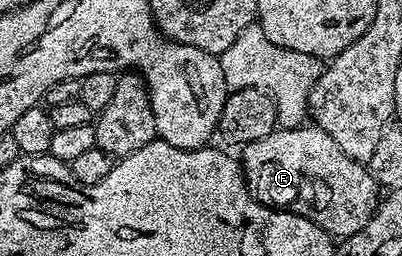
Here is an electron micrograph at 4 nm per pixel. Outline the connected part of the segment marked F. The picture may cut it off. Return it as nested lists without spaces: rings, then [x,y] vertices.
[[[277,127],[265,139],[257,139],[257,143],[242,146],[241,164],[243,179],[247,182],[247,190],[261,204],[274,207],[280,211],[296,213],[298,217],[317,223],[333,239],[342,239],[349,235],[357,235],[369,223],[376,209],[381,204],[381,186],[371,174],[364,162],[355,161],[324,129],[318,127],[300,127],[284,129]]]

